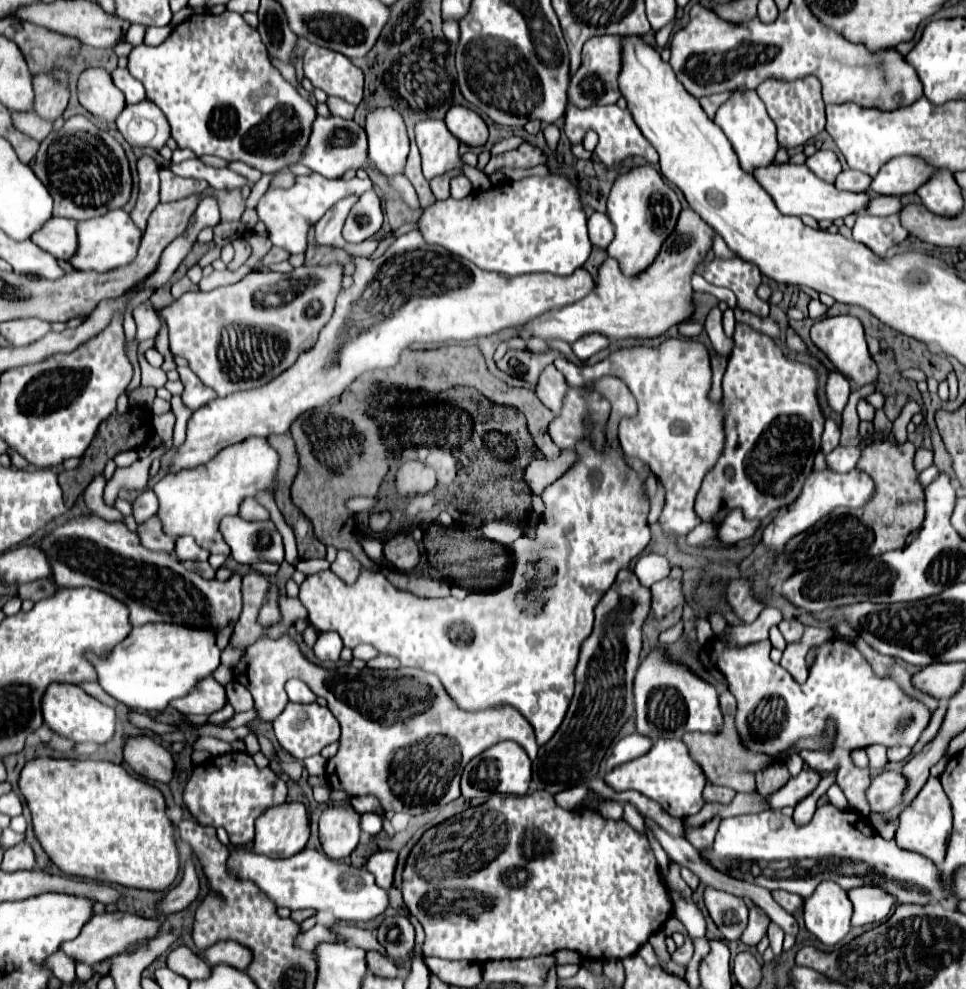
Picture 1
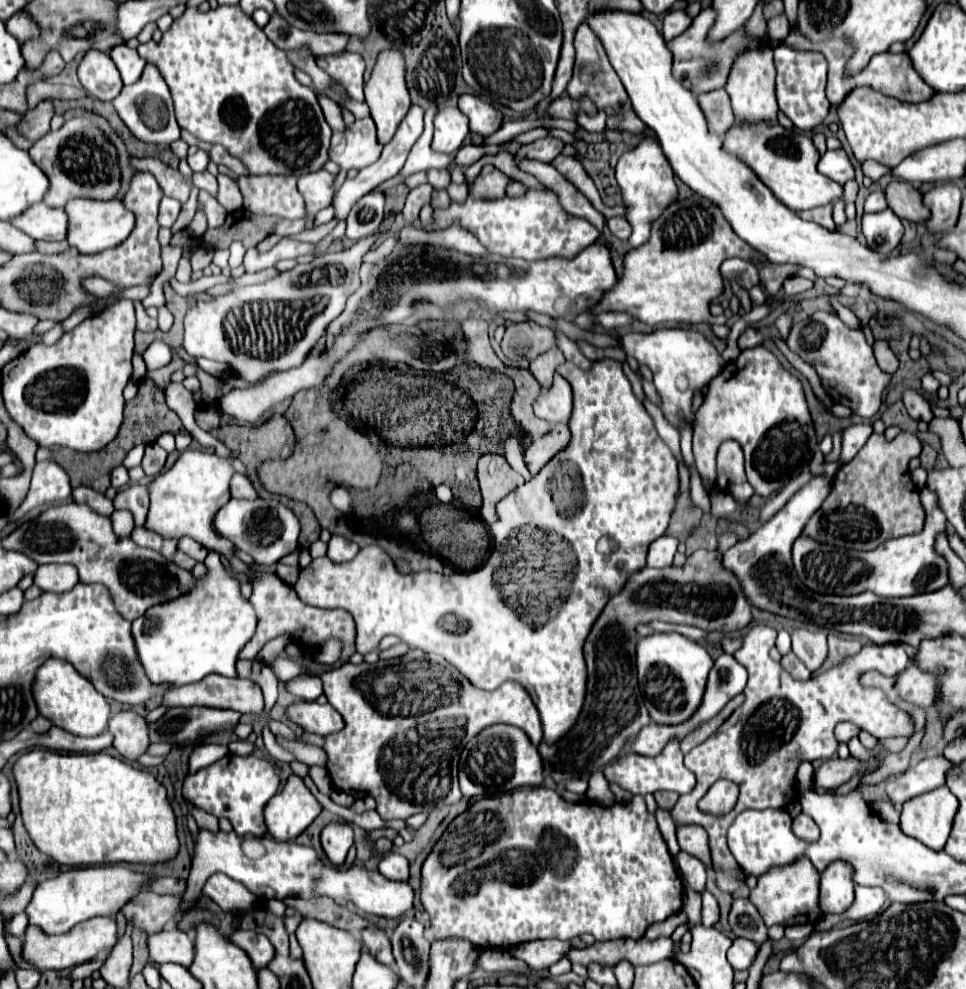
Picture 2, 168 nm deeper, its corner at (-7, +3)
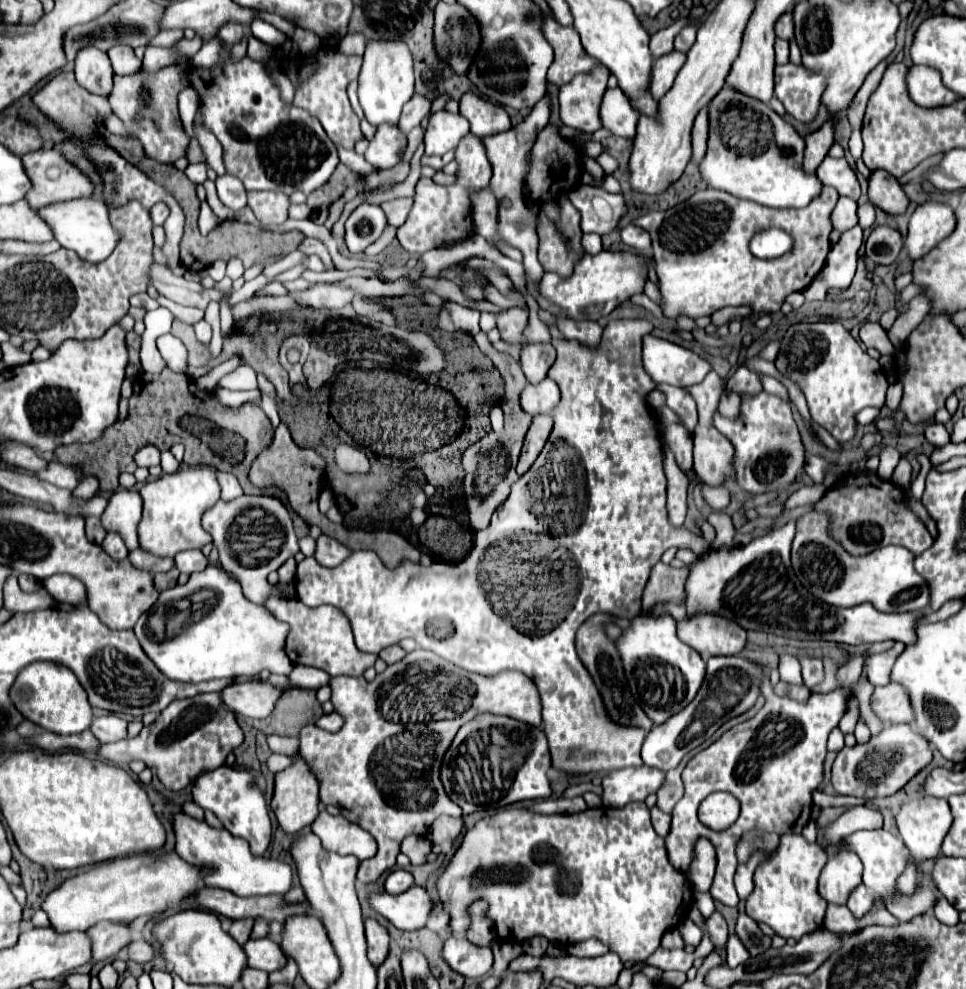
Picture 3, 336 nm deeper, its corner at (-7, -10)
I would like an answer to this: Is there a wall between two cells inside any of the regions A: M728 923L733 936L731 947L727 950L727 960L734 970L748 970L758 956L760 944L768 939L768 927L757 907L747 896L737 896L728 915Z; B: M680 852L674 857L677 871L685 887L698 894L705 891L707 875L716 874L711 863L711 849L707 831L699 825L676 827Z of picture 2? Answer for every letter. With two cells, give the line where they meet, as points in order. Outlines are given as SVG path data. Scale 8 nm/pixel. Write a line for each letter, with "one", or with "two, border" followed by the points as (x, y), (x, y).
A: two, border (733, 937), (746, 937), (759, 945)
B: two, border (680, 851), (687, 851), (696, 857), (708, 874)

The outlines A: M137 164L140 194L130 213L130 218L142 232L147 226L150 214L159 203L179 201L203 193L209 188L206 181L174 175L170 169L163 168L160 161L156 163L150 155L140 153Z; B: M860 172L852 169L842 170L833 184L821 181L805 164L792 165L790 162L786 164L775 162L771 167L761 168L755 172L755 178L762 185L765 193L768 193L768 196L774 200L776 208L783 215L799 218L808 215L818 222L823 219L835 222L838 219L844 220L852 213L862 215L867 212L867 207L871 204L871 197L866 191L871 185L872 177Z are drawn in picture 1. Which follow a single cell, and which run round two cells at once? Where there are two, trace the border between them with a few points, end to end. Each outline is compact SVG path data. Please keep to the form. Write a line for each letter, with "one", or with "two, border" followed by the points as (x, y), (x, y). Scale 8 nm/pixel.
A: two, border (161, 166), (158, 171), (158, 197), (161, 201)
B: two, border (835, 184), (838, 189), (865, 192)

